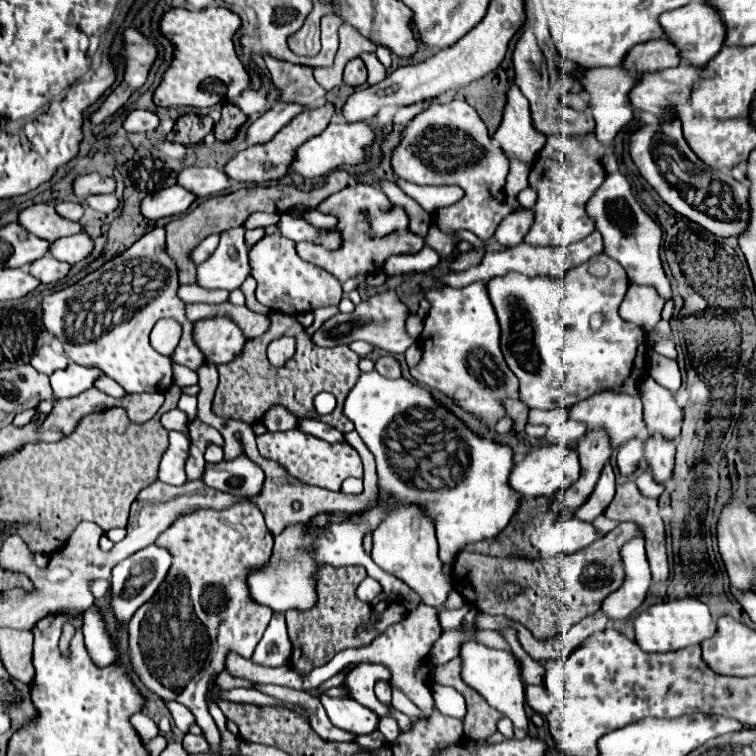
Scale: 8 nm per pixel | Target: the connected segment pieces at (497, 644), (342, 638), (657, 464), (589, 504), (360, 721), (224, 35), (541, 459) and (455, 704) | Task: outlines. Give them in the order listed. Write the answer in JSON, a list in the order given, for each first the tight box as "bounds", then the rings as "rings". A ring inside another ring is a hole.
[{"bounds":[473,630,509,650],"rings":[[[477,630],[477,634],[473,632],[473,640],[479,640],[483,644],[487,644],[487,646],[493,646],[493,648],[505,648],[505,650],[509,648],[507,640],[499,632],[493,632],[493,630],[483,630],[483,632]]]},{"bounds":[287,566,407,674],"rings":[[[321,566],[315,580],[317,604],[311,610],[287,610],[287,628],[289,640],[293,644],[291,650],[291,666],[299,674],[309,674],[313,668],[327,664],[337,652],[345,648],[361,648],[373,642],[385,628],[393,622],[407,618],[407,608],[401,602],[389,602],[383,614],[375,614],[369,602],[357,598],[355,590],[359,582],[367,576],[363,566]],[[373,620],[373,622],[371,622]],[[363,628],[363,632],[357,632]]]},{"bounds":[645,438,675,484],"rings":[[[651,438],[645,442],[645,460],[651,476],[659,484],[667,484],[673,476],[675,442],[663,442],[661,438]]]},{"bounds":[575,463,615,522],"rings":[[[607,463],[601,472],[595,490],[591,492],[591,498],[587,498],[585,504],[581,504],[577,508],[575,516],[579,516],[585,522],[593,522],[597,516],[601,516],[605,512],[605,508],[609,506],[613,496],[615,496],[615,474],[613,474],[613,468]]]},{"bounds":[319,695,379,734],"rings":[[[321,695],[319,697],[332,724],[355,732],[371,734],[379,728],[379,716],[353,699],[339,699]]]},{"bounds":[155,6,251,108],"rings":[[[211,6],[199,12],[185,8],[169,10],[161,20],[161,32],[175,44],[175,58],[171,62],[171,68],[163,76],[161,86],[155,90],[155,104],[165,108],[209,108],[215,104],[233,102],[235,96],[249,88],[251,80],[233,44],[233,36],[239,26],[241,18],[235,12],[219,6]]]},{"bounds":[509,444,581,496],"rings":[[[549,444],[549,446],[533,448],[531,452],[527,452],[525,458],[519,464],[515,464],[509,484],[521,496],[555,496],[563,488],[571,486],[579,478],[579,472],[581,472],[581,466],[579,466],[575,448]]]},{"bounds":[431,683,465,718],"rings":[[[433,683],[431,685],[435,708],[445,716],[463,718],[465,716],[465,698],[454,688]]]}]

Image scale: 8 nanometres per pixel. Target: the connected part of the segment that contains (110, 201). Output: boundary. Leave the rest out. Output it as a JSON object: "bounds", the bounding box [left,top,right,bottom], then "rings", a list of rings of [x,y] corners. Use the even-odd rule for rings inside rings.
{"bounds":[85,194,119,214],"rings":[[[103,194],[91,196],[91,198],[87,198],[85,202],[87,202],[89,208],[93,208],[93,210],[97,210],[97,212],[103,212],[103,214],[109,214],[109,212],[113,212],[113,210],[119,208],[119,200],[117,200],[117,196],[113,196],[113,194],[107,194],[107,196],[103,196]]]}

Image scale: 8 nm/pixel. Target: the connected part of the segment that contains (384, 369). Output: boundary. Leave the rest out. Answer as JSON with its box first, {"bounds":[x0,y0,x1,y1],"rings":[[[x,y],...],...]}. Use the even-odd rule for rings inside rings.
{"bounds":[375,356,401,378],"rings":[[[383,356],[375,362],[375,370],[379,374],[383,374],[385,378],[399,378],[401,376],[401,368],[399,362],[393,356]]]}

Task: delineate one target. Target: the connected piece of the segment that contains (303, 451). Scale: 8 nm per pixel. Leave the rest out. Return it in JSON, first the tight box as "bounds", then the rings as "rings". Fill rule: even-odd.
{"bounds":[256,430,363,490],"rings":[[[289,430],[289,432],[267,432],[263,436],[256,437],[259,452],[271,460],[277,460],[287,468],[291,476],[301,480],[303,484],[321,486],[327,490],[341,490],[341,482],[349,476],[361,478],[363,466],[357,450],[349,444],[329,444],[321,438],[315,438],[311,434],[303,434],[301,430]]]}

